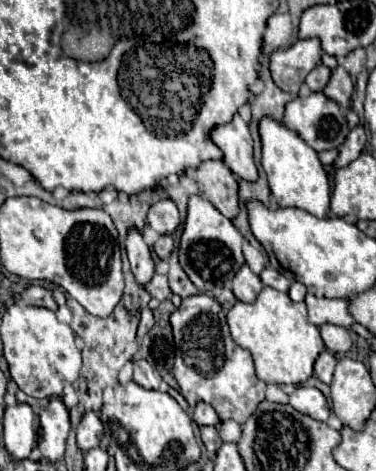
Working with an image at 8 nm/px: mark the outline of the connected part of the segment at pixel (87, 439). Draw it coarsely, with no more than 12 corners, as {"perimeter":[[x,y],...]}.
{"perimeter":[[86,411],[76,439],[82,451],[100,445],[104,425],[94,411]]}

